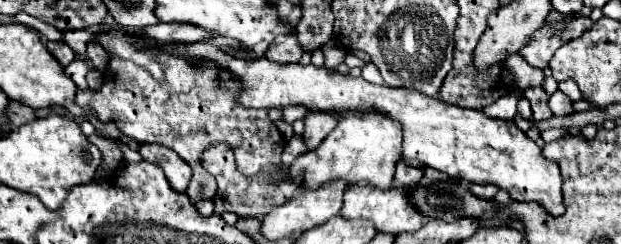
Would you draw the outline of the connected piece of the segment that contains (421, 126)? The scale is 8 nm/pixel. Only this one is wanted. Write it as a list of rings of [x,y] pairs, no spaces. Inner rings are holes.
[[[223,37],[193,45],[161,45],[161,49],[175,57],[215,61],[231,69],[233,77],[243,85],[239,103],[245,107],[283,109],[287,105],[305,105],[309,111],[337,111],[339,115],[361,109],[377,109],[387,113],[403,125],[403,159],[417,159],[425,167],[433,167],[451,177],[461,177],[469,183],[493,183],[499,189],[505,189],[513,201],[535,201],[553,217],[565,213],[559,165],[545,159],[541,147],[537,147],[537,143],[531,141],[513,119],[493,119],[483,111],[447,105],[413,89],[373,85],[361,77],[355,79],[351,75],[333,73],[327,67],[317,69],[313,65],[303,67],[299,63],[279,65],[265,57],[233,57],[223,53],[221,45],[237,47],[237,41]]]

